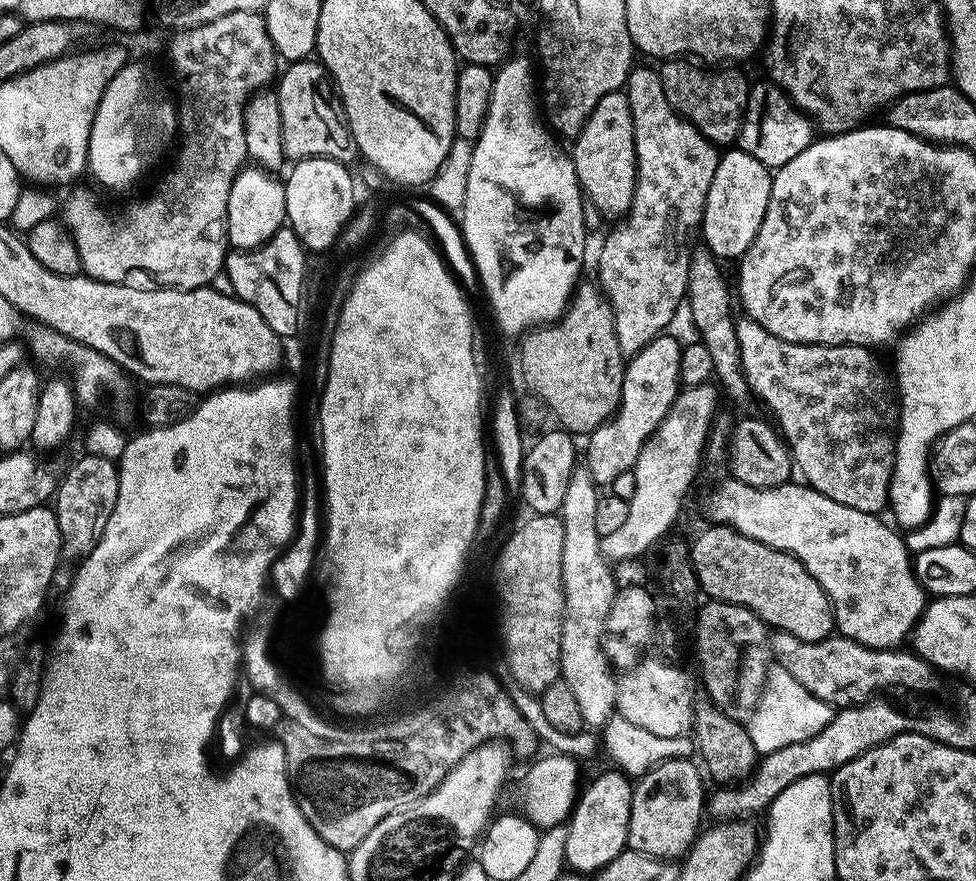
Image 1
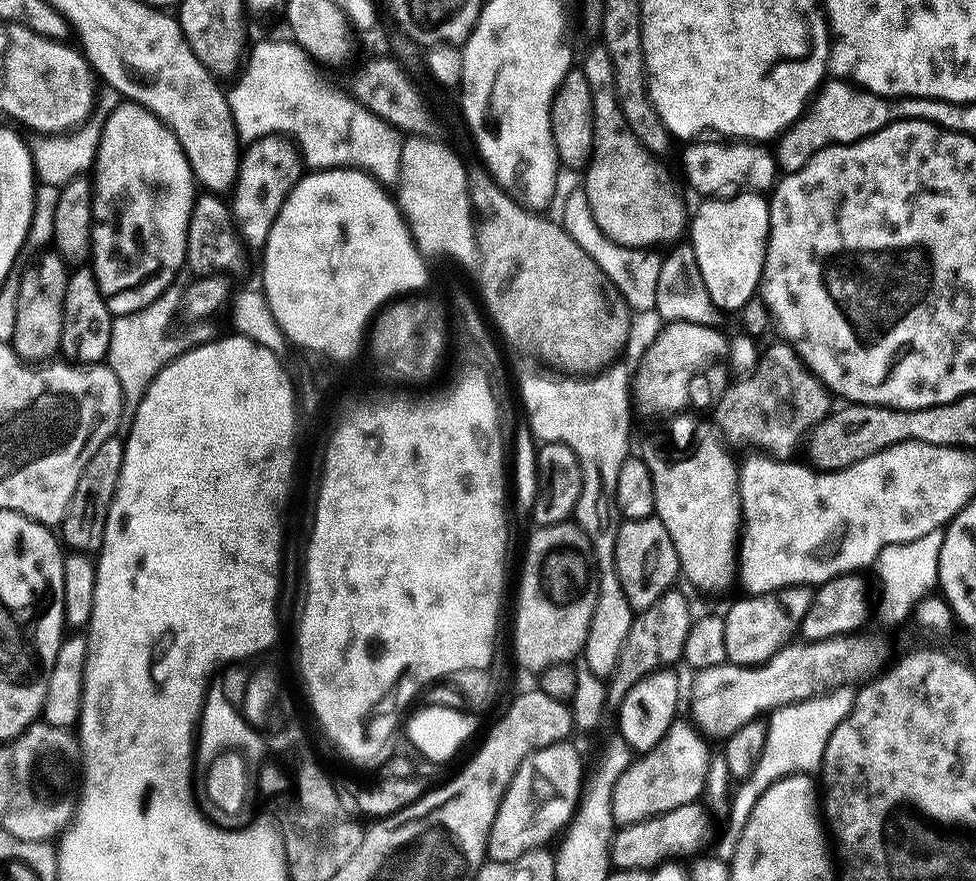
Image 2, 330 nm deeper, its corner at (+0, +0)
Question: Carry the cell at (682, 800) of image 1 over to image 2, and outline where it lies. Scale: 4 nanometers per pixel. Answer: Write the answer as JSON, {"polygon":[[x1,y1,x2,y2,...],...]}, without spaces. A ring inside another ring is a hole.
{"polygon":[[677,718,652,749,637,755,628,768,622,770,622,778,614,782,612,799,617,826,661,816,670,810,678,810,678,806,697,803,705,795,710,752,700,735,701,729,695,723,687,724,683,718]]}

